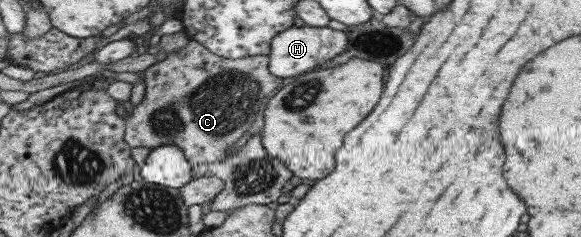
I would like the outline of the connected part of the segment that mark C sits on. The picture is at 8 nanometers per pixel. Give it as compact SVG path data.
M189 39L181 50L160 56L158 61L144 70L145 92L141 101L133 107L131 115L124 120L123 140L130 148L175 145L183 151L190 165L211 163L215 159L219 161L227 155L229 146L243 135L243 131L247 131L251 119L255 119L255 111L265 107L268 99L283 85L281 79L271 75L267 56L223 59Z

